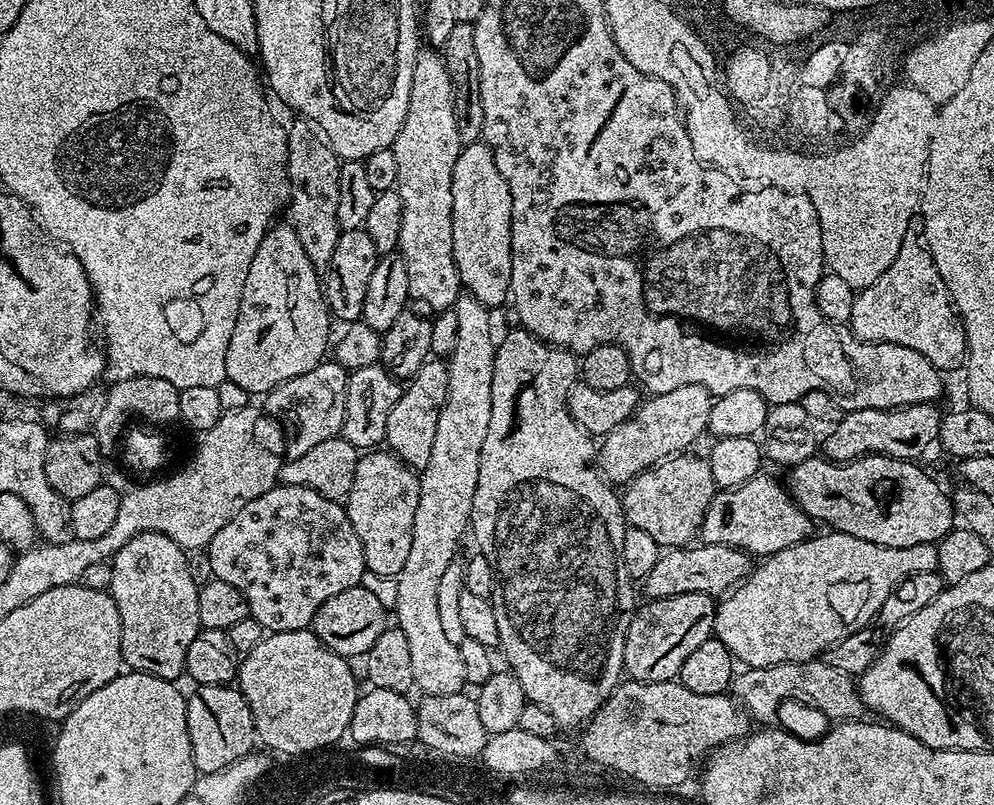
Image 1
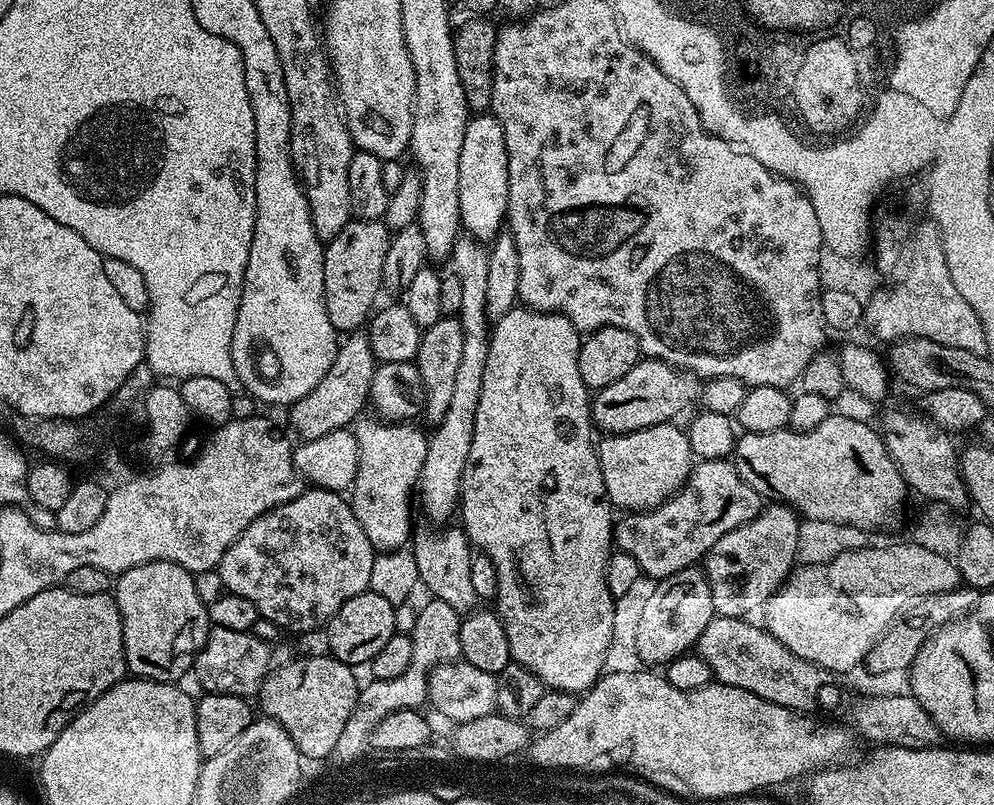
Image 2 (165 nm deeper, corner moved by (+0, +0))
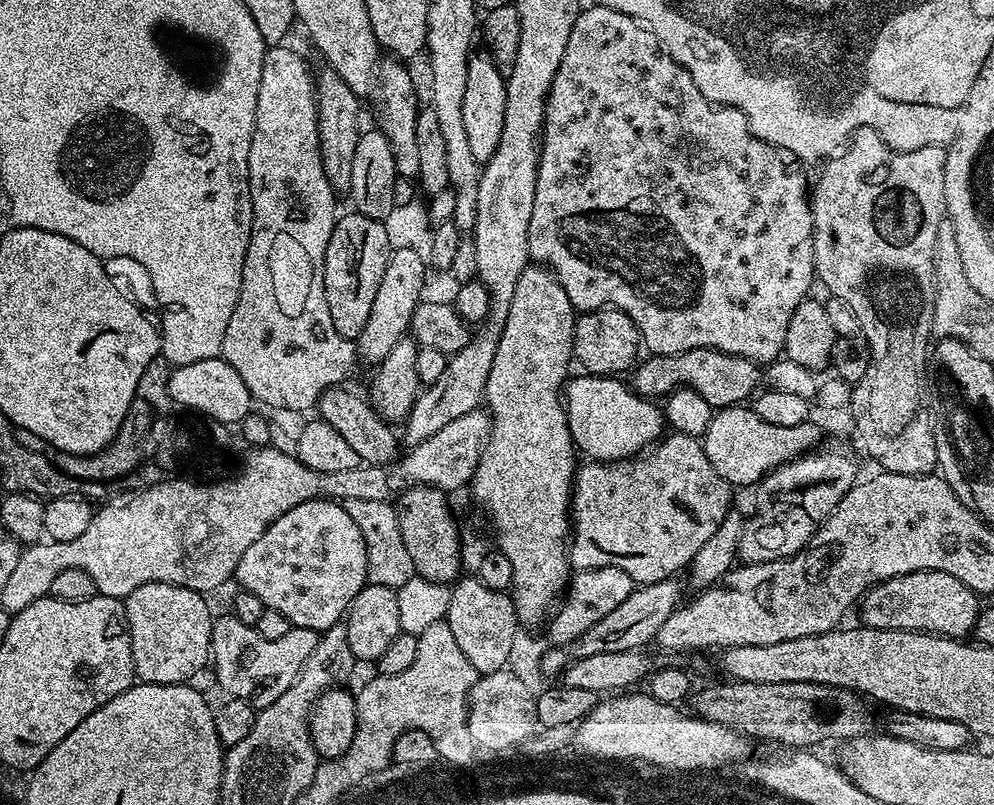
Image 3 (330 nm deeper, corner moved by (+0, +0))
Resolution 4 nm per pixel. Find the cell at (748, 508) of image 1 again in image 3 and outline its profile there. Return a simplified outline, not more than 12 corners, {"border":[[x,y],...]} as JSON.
{"border":[[703,443],[581,463],[571,567],[691,565],[733,485]]}

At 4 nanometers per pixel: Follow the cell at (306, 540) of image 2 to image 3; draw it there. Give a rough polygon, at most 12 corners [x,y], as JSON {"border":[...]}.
{"border":[[302,502],[247,548],[234,580],[321,634],[368,583],[340,502]]}

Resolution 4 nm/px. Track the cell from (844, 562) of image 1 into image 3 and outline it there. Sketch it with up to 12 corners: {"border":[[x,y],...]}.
{"border":[[911,572],[862,597],[869,628],[964,638],[977,593],[945,572]]}

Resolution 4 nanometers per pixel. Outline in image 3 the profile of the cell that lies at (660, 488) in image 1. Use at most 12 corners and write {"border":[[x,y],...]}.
{"border":[[573,375],[562,399],[589,461],[631,460],[664,410],[615,376]]}

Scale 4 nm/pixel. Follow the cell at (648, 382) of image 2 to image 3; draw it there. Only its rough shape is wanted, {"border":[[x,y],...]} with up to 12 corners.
{"border":[[713,348],[649,355],[638,395],[687,386],[713,410],[743,405],[762,384],[756,361]]}

